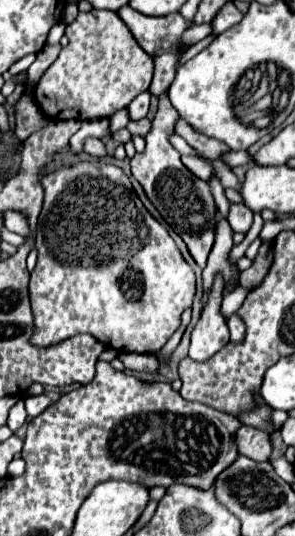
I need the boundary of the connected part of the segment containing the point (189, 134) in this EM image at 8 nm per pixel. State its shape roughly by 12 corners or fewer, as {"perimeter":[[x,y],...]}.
{"perimeter":[[177,119],[175,133],[199,155],[221,161],[229,147]]}

